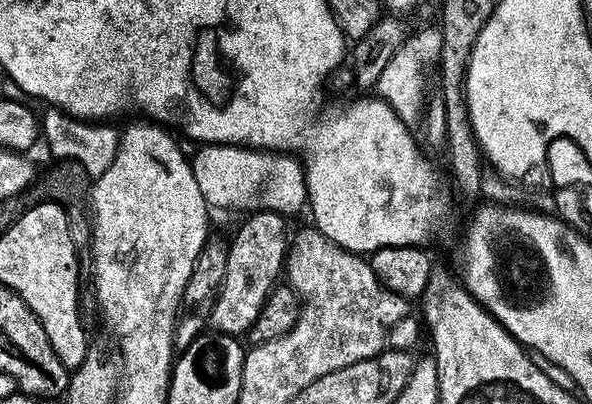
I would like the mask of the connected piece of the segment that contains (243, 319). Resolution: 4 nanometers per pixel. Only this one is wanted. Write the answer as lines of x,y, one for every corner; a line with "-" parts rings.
256,211
253,217
248,217
240,225
240,230
236,233
236,238
231,239
228,246
228,262
226,263
225,277
220,282
219,293
210,305
210,325
218,333
229,335
247,334
251,325
258,319
259,312
262,311
264,301
268,294
272,292
277,284
276,276
281,276
286,265
286,254
290,249
290,233
284,230
285,218
279,213

